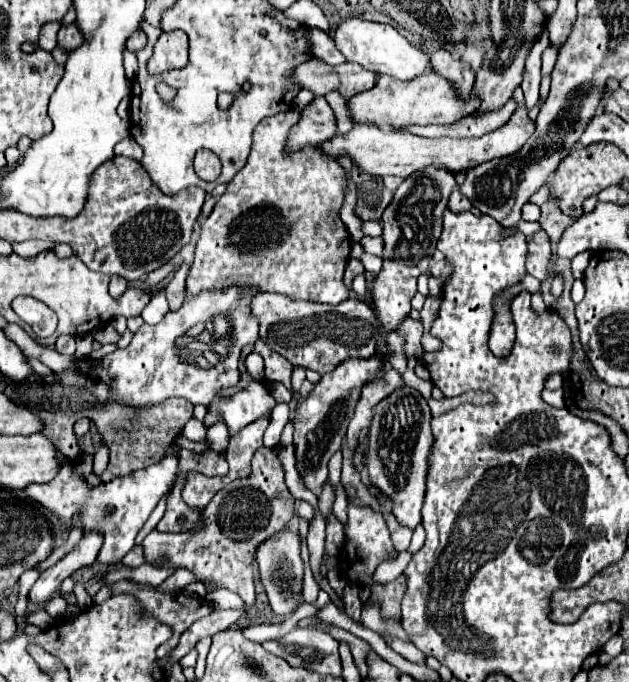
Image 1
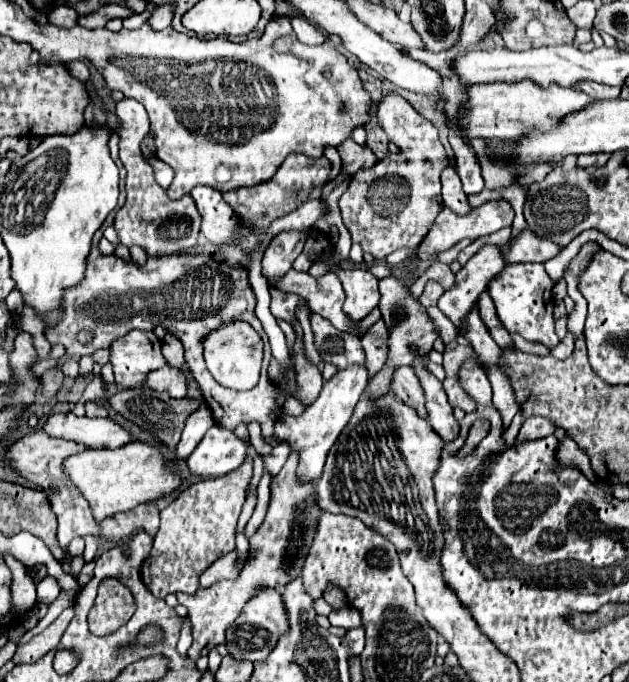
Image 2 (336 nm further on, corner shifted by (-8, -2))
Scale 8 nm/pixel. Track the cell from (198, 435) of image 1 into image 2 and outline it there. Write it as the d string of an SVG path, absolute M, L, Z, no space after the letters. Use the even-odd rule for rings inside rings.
M200 405L198 411L194 411L188 419L186 419L186 427L182 431L182 439L176 447L176 461L184 461L192 449L202 441L204 433L214 425L214 417L210 413L210 407L208 405Z

